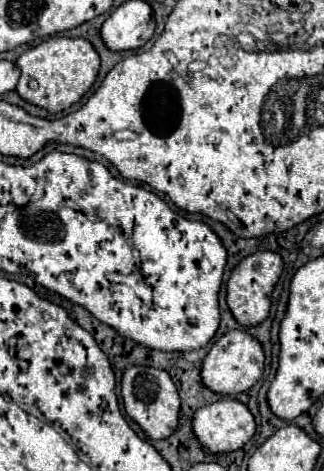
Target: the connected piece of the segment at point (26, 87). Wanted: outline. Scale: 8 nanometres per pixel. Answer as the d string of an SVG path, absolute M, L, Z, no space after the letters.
M50 37L40 45L24 51L16 59L16 65L22 69L16 85L20 97L48 109L50 113L58 113L78 103L82 95L94 85L100 69L100 57L92 43L84 37Z

